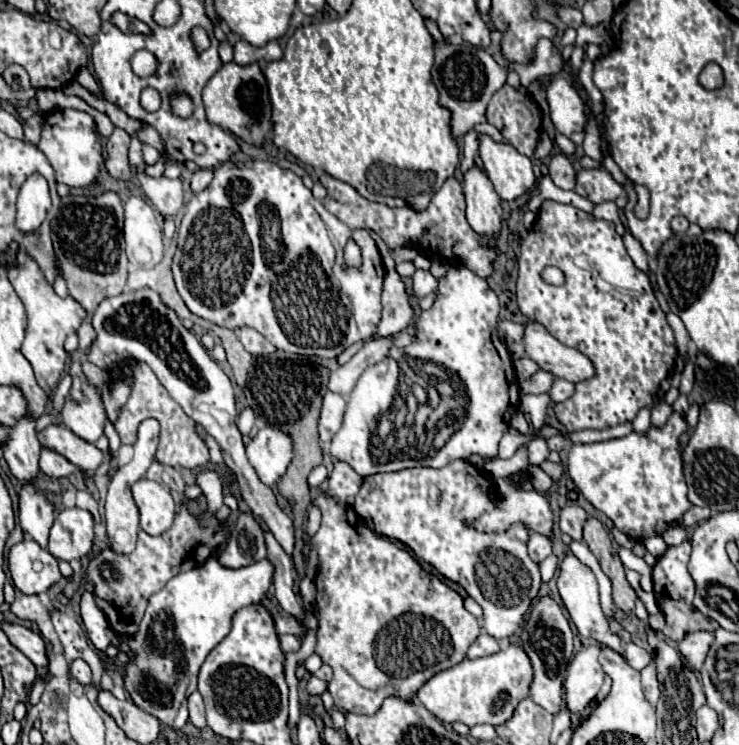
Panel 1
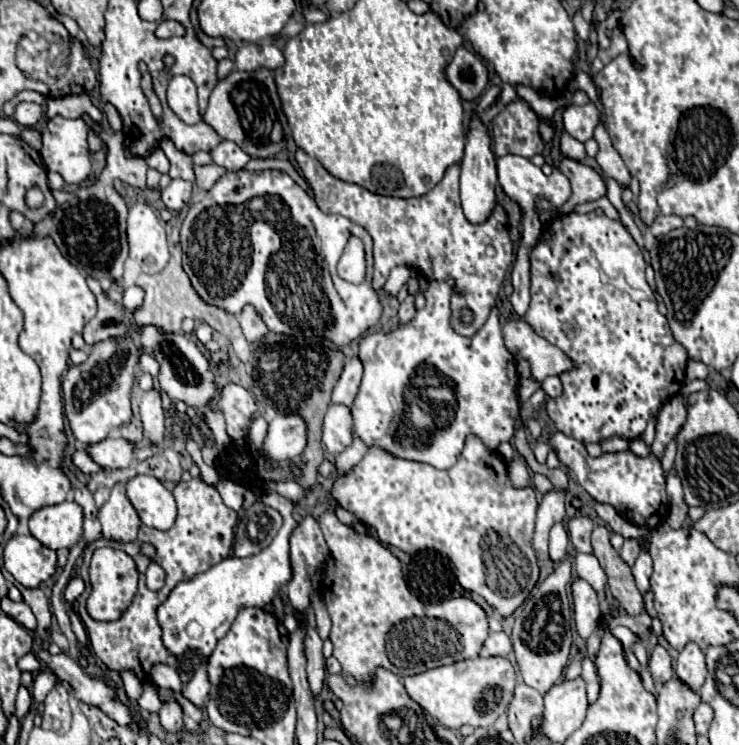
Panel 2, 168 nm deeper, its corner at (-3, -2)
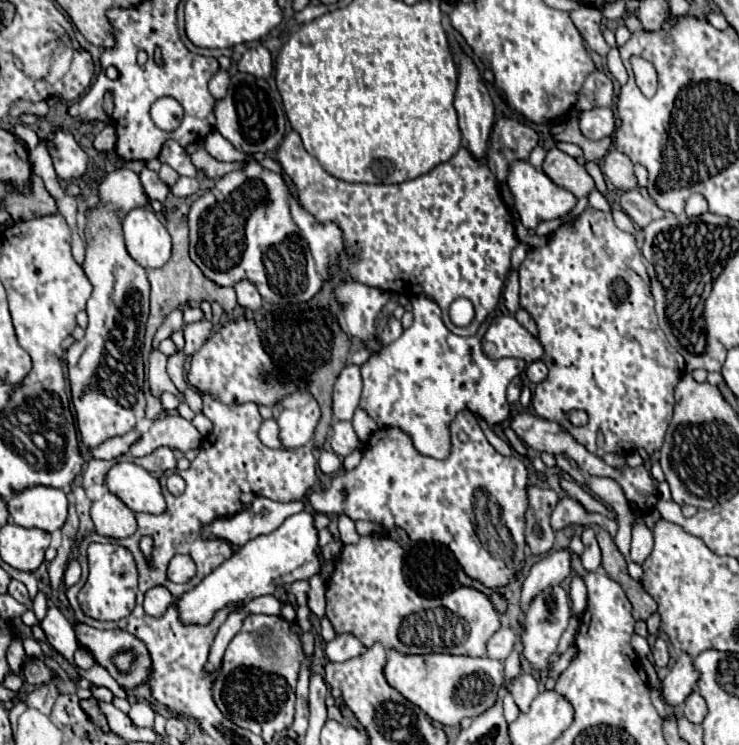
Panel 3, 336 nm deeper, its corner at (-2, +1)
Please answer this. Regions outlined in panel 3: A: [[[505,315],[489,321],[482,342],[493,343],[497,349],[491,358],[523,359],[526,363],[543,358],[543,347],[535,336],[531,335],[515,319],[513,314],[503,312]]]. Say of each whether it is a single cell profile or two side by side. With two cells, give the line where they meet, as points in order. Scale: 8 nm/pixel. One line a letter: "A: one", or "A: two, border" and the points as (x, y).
A: one

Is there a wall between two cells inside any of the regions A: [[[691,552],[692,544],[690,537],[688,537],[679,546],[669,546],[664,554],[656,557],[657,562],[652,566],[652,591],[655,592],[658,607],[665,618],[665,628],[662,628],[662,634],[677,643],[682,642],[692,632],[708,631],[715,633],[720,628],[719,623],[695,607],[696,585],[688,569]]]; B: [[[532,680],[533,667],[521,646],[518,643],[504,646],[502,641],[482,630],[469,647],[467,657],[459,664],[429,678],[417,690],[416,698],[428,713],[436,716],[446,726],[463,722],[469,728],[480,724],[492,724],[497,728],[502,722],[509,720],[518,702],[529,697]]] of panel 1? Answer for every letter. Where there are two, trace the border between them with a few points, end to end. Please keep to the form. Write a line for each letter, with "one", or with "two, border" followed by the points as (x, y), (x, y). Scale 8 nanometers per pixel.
A: one
B: two, border (503, 645), (495, 653), (480, 657), (467, 657)

